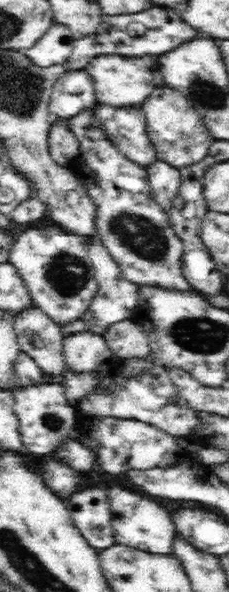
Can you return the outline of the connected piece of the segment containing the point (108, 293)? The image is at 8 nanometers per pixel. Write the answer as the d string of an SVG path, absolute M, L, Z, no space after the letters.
M99 234L98 237L83 237L83 240L84 244L88 245L88 255L90 255L92 266L95 270L98 291L82 317L61 325L62 332L65 336L70 336L74 333L88 331L103 337L113 323L133 320L139 305L141 286L124 278L119 264L114 261L110 252L101 243Z

